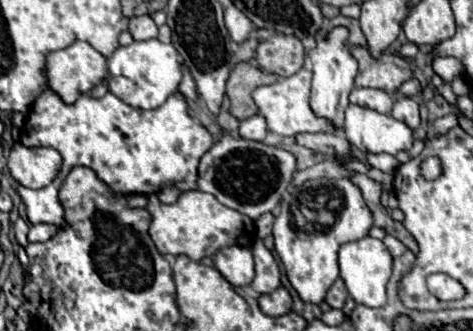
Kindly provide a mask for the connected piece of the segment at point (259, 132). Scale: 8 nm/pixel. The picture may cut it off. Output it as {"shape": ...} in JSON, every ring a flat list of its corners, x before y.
{"shape":[[255,114,255,116,247,118,247,120,241,120,239,134,243,138,247,138,247,140,265,140,265,136,269,134,265,118,261,114]]}

